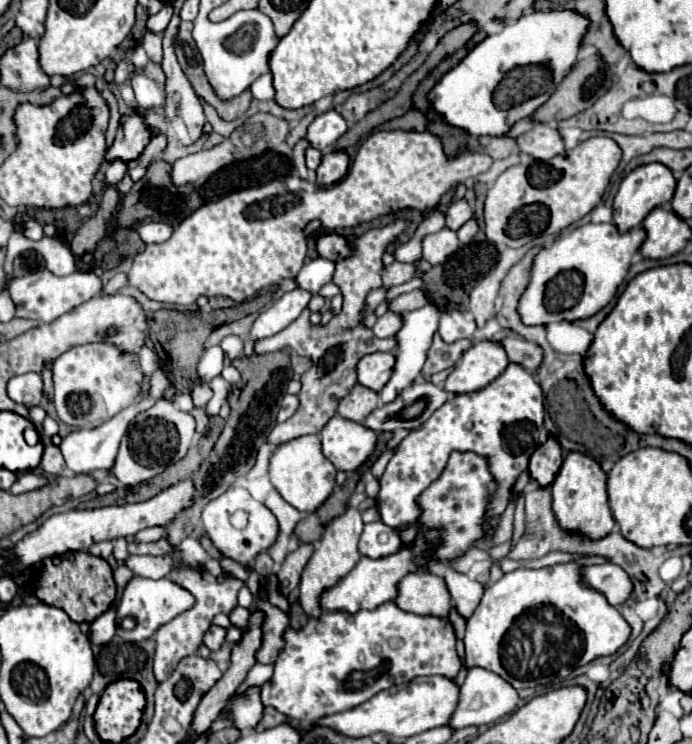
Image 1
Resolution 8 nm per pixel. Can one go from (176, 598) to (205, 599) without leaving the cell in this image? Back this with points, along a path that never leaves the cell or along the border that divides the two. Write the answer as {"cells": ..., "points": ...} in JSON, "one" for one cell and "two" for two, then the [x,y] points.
{"cells":"two","points":[[174,618],[176,615],[180,615],[181,612],[193,607],[195,599],[189,591],[177,586],[171,580]]}

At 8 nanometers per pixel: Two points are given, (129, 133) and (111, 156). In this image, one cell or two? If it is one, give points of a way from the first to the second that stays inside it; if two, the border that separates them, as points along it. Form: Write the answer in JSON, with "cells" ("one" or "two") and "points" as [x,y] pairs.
{"cells":"one","points":[[124,147]]}

